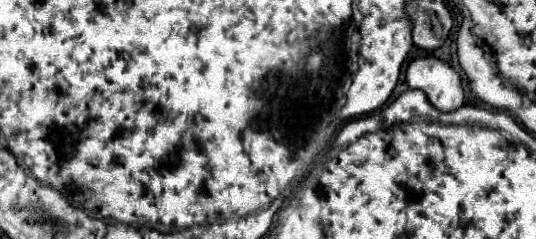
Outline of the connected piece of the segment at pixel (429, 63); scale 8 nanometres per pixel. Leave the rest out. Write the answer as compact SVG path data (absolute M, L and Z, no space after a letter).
M420 57L408 63L406 83L410 89L426 93L428 101L438 111L454 111L464 105L460 75L436 57Z

